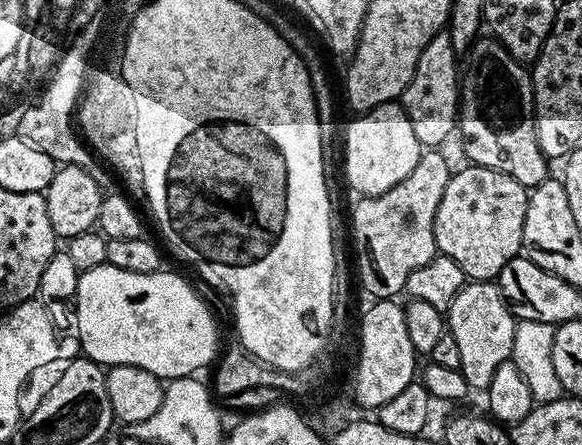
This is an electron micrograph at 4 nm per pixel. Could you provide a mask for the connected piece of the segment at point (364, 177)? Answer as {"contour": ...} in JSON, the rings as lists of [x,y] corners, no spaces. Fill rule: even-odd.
{"contour":[[[398,101],[386,102],[360,113],[348,124],[347,139],[344,137],[341,142],[341,174],[347,177],[356,195],[389,192],[393,184],[401,184],[401,180],[417,168],[420,153],[421,147],[406,110]]]}

